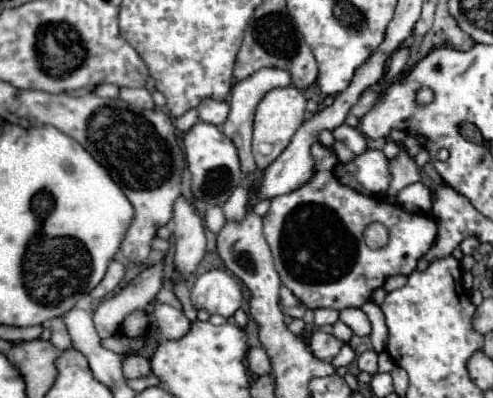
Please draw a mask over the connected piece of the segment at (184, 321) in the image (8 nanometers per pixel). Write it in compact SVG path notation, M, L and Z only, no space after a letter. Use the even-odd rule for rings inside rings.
M155 305L153 309L153 321L157 323L161 335L165 339L181 339L189 333L191 321L175 307L171 305Z

